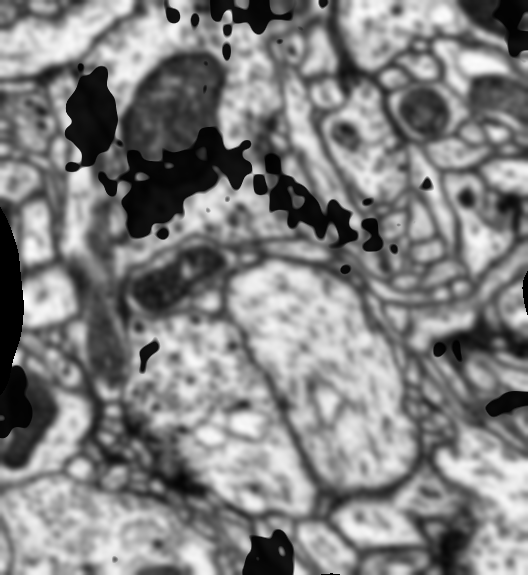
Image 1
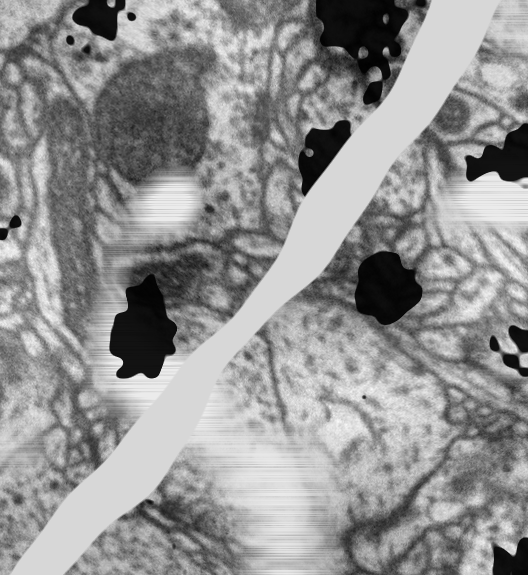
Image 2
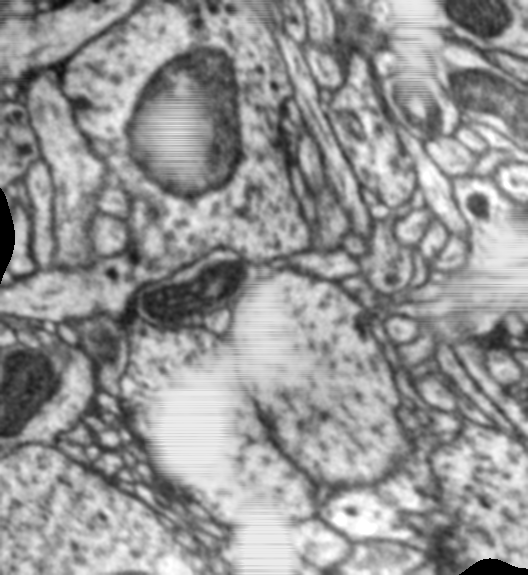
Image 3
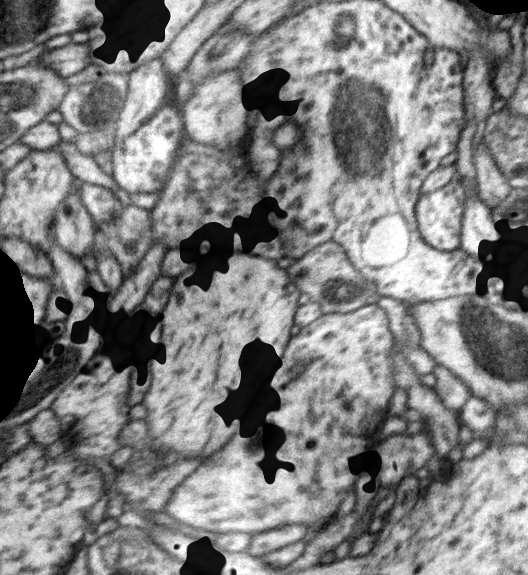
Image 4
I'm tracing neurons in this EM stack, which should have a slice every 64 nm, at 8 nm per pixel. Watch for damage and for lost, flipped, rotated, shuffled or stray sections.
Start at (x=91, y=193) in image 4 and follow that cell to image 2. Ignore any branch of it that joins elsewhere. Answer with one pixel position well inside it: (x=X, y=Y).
(x=411, y=244)

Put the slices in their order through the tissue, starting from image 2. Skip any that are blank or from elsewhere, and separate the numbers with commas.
2, 1, 3, 4

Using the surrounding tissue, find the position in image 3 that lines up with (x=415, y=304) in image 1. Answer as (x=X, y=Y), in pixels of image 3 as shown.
(x=424, y=315)

